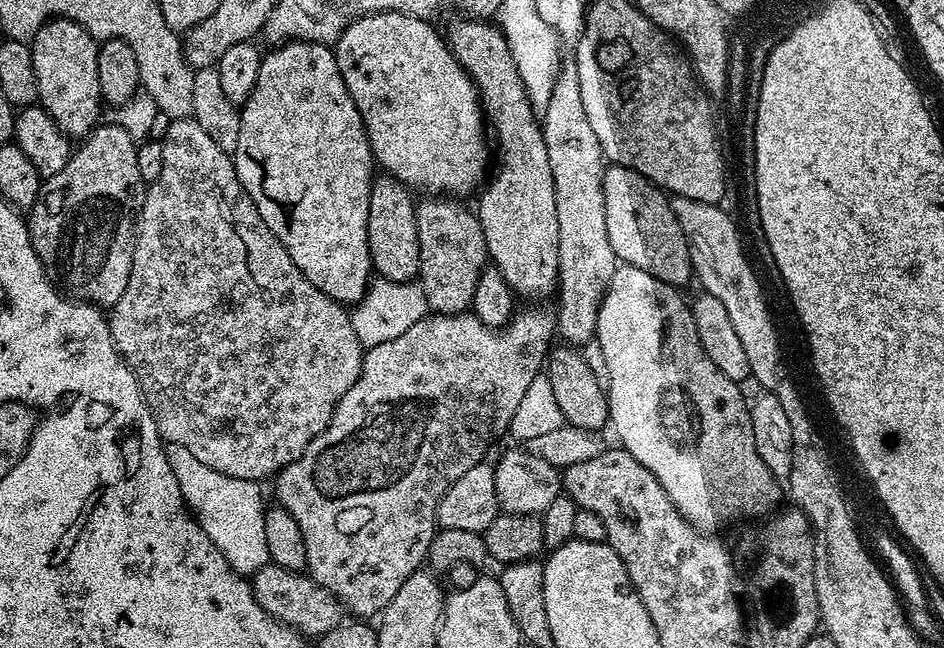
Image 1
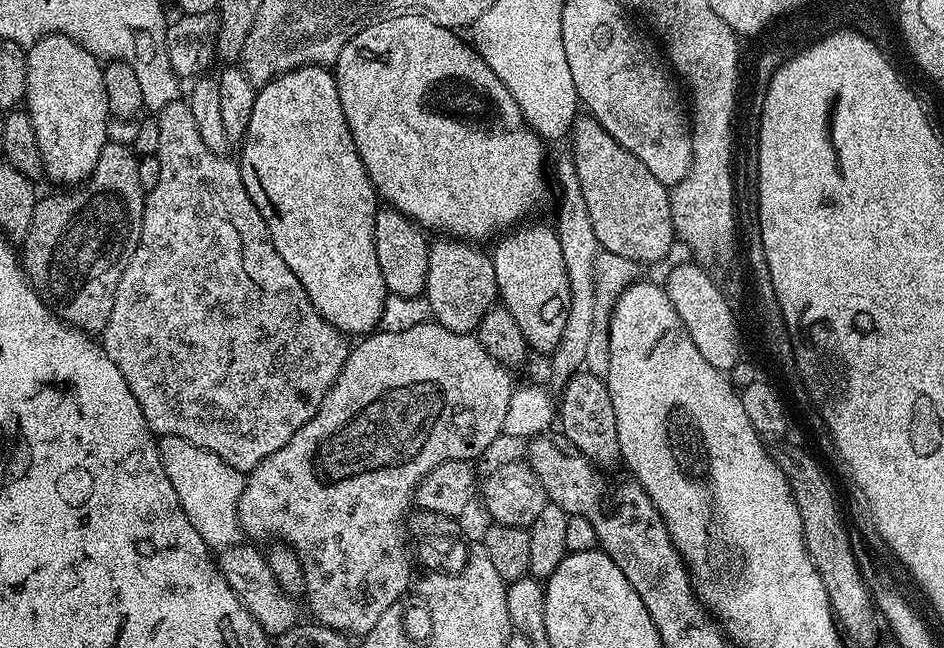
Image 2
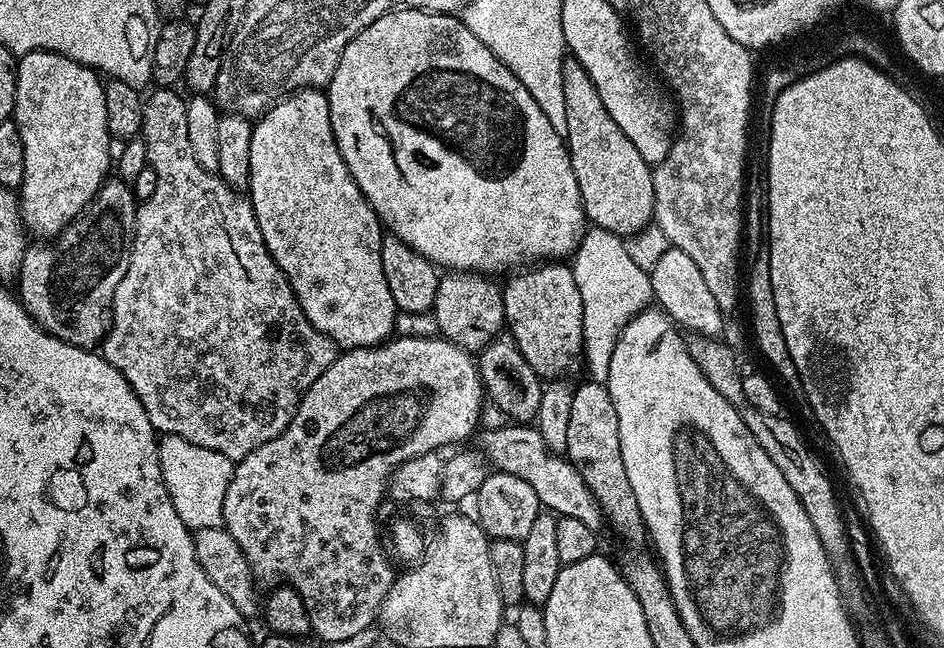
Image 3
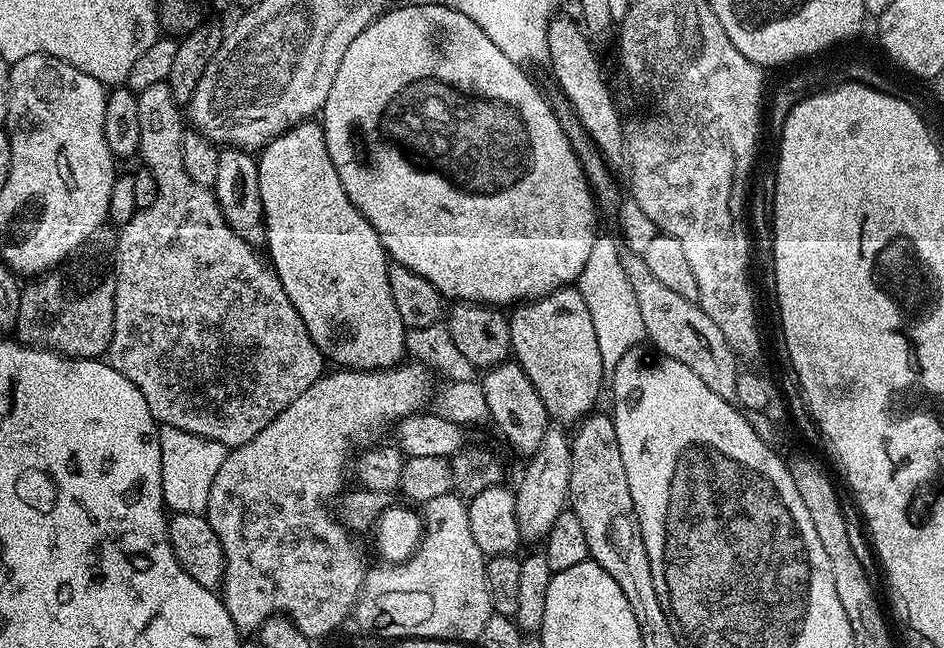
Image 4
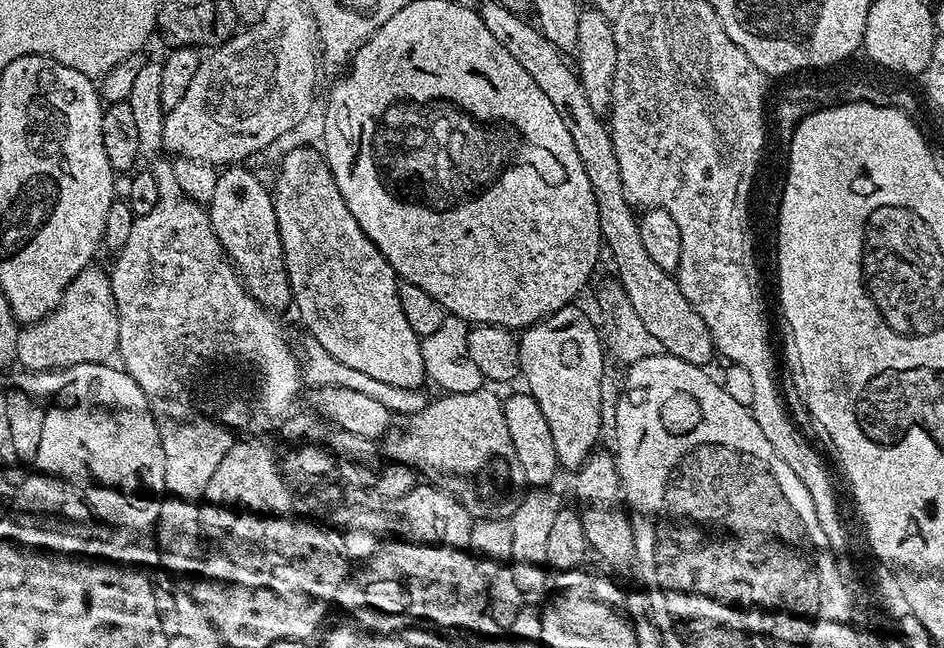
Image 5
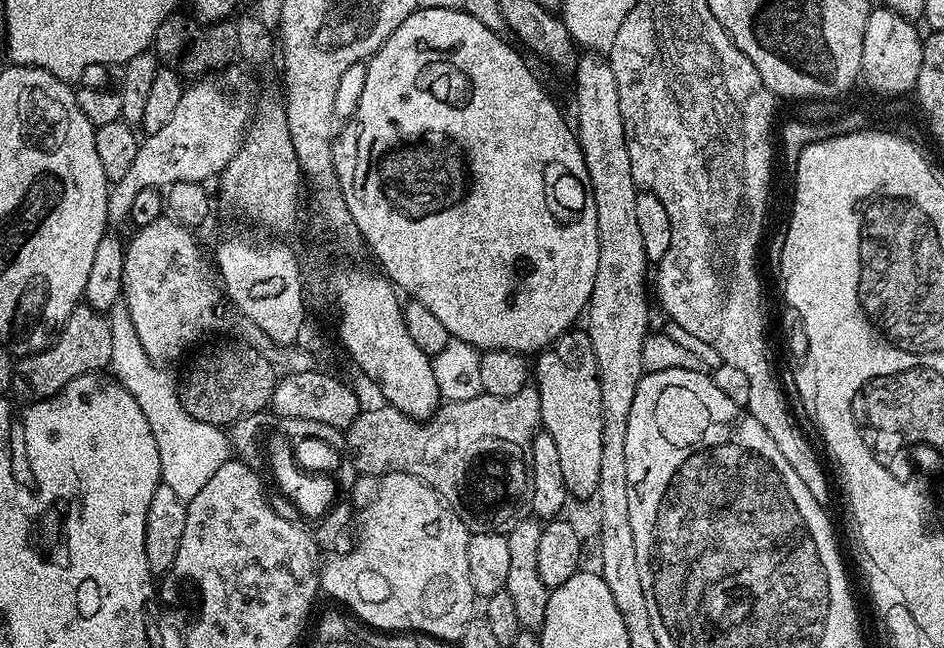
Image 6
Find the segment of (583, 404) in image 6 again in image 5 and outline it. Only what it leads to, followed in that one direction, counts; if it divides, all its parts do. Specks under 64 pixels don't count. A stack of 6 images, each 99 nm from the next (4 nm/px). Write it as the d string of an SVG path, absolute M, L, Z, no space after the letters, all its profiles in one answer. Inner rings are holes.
M569 306L560 308L558 311L552 312L551 315L538 321L538 323L523 329L518 336L520 341L520 376L522 380L528 383L528 385L526 385L528 395L534 398L534 402L538 402L538 406L542 406L542 414L546 417L546 422L550 425L550 434L554 438L554 450L558 454L560 468L564 470L566 470L566 468L579 470L586 463L588 457L597 451L598 445L596 445L596 443L600 440L600 423L604 420L604 412L600 407L604 404L604 352L606 356L606 344L602 339L601 329L599 332L599 330L596 329L595 322L592 321L582 309L576 307L577 306Z

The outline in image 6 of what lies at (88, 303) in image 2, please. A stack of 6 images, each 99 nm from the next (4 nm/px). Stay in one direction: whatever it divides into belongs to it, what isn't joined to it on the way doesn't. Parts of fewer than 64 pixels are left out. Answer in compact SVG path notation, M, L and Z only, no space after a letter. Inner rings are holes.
M77 306L64 327L59 329L56 338L53 344L51 341L43 350L21 356L18 360L19 379L21 376L40 398L58 394L67 384L74 382L74 378L99 373L112 363L112 326L103 311Z

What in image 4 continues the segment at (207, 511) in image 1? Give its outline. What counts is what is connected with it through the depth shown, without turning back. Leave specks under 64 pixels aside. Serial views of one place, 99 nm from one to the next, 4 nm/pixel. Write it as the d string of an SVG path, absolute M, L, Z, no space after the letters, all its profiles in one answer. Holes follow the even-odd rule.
M161 427L160 453L162 454L162 494L169 513L204 514L208 511L210 486L222 462L226 462L230 449L222 442L190 434L186 430Z

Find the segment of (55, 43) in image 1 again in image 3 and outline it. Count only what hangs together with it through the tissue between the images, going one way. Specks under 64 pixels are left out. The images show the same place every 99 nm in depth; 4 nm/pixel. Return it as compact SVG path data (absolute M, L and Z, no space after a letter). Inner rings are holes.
M27 52L19 57L16 62L16 101L12 107L12 116L18 126L18 134L22 134L22 146L24 147L24 177L18 189L20 197L20 223L33 237L54 238L59 235L67 224L72 223L77 216L81 215L84 207L96 197L101 186L104 185L109 175L108 166L113 160L108 153L108 127L106 126L106 94L104 93L105 81L96 73L93 68L82 66L70 58L66 58L57 52Z

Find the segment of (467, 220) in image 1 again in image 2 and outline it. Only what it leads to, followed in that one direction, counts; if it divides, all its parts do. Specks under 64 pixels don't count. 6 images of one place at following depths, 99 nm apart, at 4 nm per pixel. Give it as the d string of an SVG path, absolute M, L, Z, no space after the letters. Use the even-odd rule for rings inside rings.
M436 238L428 245L428 269L426 270L426 286L424 287L424 296L430 302L430 310L432 311L431 319L437 324L446 326L446 330L457 332L458 334L475 333L476 328L482 322L482 318L486 318L486 310L493 308L497 301L496 279L494 278L494 262L491 255L487 251L483 252L483 247L477 246L475 243L469 242L463 238Z

